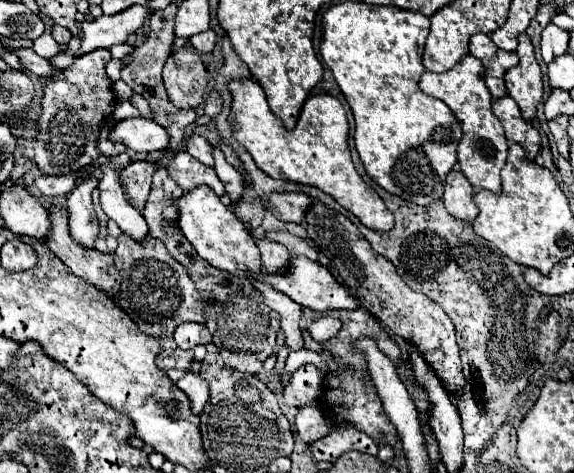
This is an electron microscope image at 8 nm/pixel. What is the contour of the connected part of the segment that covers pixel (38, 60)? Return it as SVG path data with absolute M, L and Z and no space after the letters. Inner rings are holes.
M28 47L28 49L16 49L16 55L20 57L22 65L24 65L30 73L34 73L34 75L38 75L38 77L52 79L56 73L60 73L48 59L36 55L36 51L34 51L32 47Z

